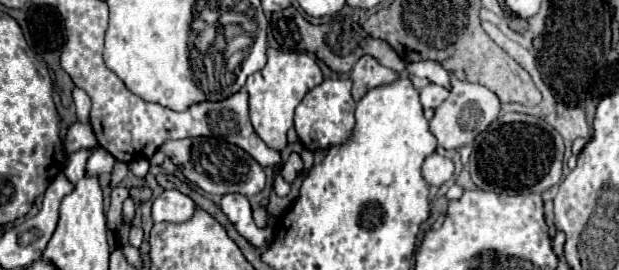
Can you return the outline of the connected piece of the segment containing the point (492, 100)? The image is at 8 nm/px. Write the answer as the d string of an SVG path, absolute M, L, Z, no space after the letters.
M453 78L449 98L435 110L429 122L429 130L437 138L439 146L443 146L445 150L459 150L461 146L471 144L475 136L481 134L497 118L499 108L501 108L499 98L491 90L483 88L481 84L463 82L459 78Z

